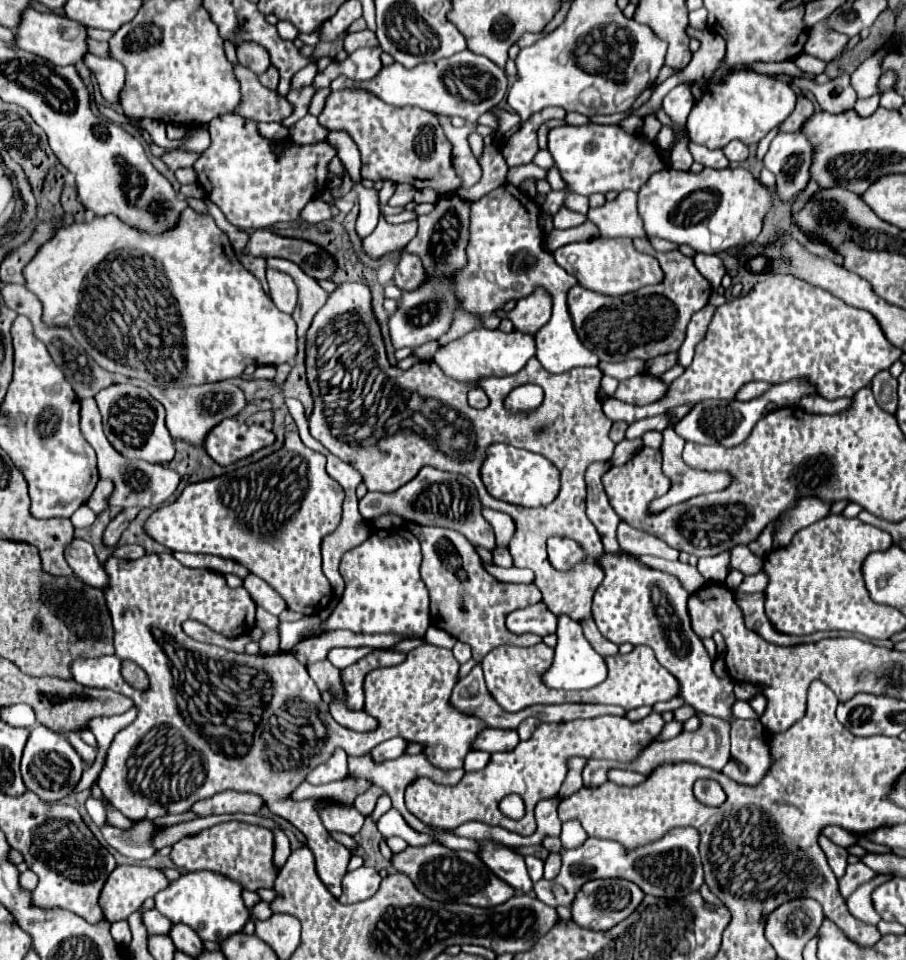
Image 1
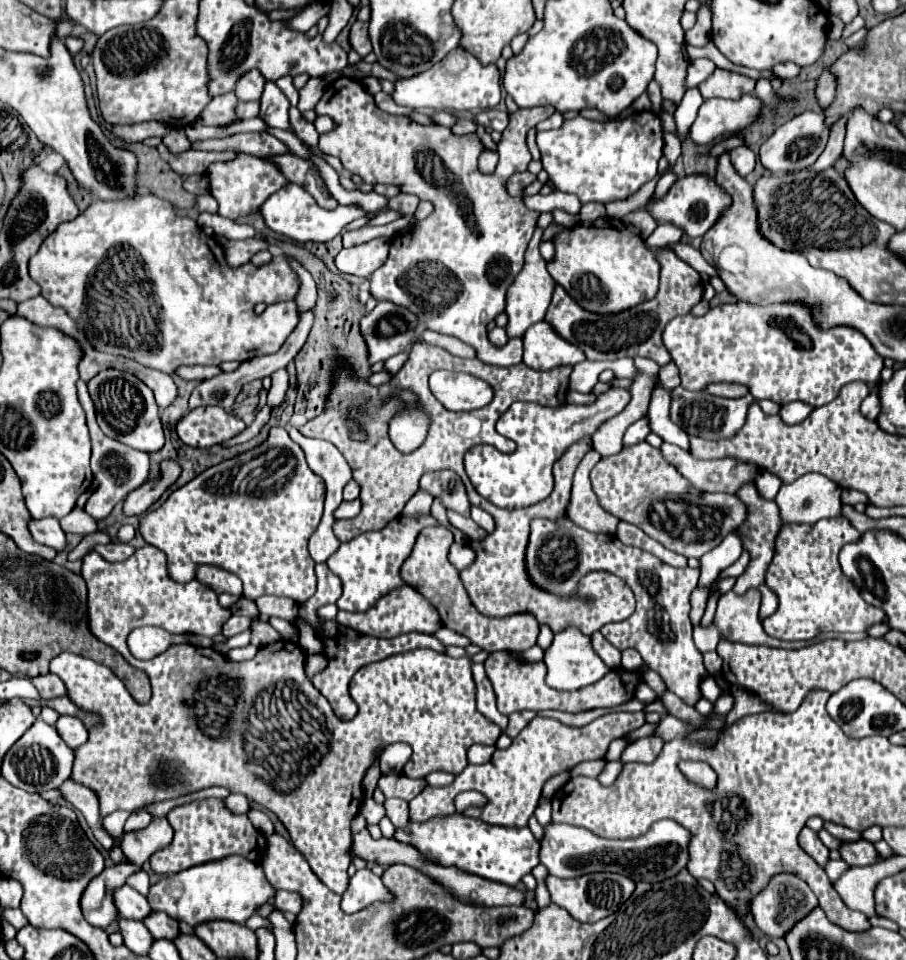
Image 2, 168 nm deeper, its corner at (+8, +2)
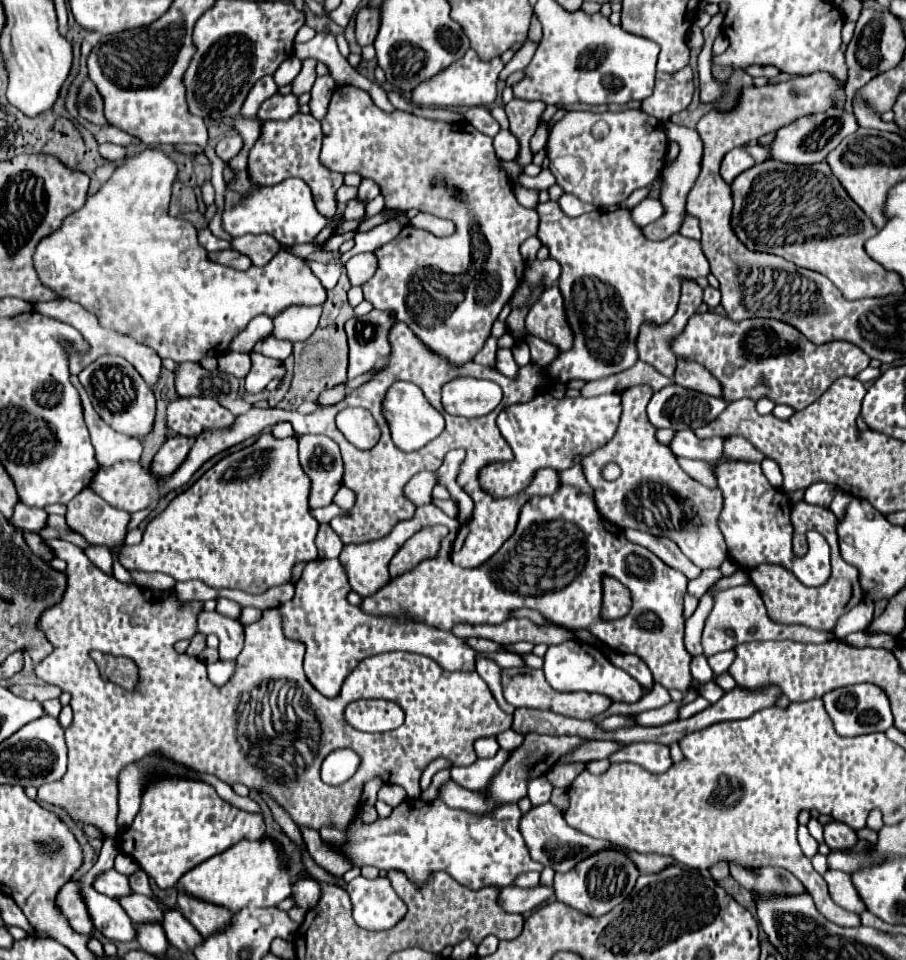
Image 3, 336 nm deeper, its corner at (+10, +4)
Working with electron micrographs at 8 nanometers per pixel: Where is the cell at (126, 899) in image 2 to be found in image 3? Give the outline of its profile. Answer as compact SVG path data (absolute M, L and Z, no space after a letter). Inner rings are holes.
M108 869L104 873L100 873L96 879L94 879L94 889L98 893L104 893L108 897L122 897L124 893L132 893L130 887L128 887L128 877L118 873L116 869Z

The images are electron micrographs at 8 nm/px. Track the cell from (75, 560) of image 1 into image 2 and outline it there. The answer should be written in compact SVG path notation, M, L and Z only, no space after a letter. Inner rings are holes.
M34 519L30 523L30 531L38 543L48 545L48 547L56 549L58 553L62 553L68 545L66 533L62 531L58 519Z

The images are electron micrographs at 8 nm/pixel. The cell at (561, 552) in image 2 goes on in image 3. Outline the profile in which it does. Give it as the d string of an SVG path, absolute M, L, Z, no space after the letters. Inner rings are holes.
M560 485L556 493L540 497L534 495L522 507L516 531L512 537L488 559L484 565L462 569L456 567L450 559L434 557L422 561L412 571L392 579L378 593L364 599L360 605L368 609L372 615L392 615L392 617L416 617L428 625L436 625L438 629L452 629L452 625L468 623L468 625L498 625L508 621L518 609L536 609L546 621L554 625L564 625L566 629L586 629L596 639L606 643L618 653L632 653L640 657L654 675L654 681L666 689L690 689L690 661L692 655L684 647L684 617L682 603L686 595L688 579L664 565L656 555L648 549L626 541L624 529L608 523L596 509L594 499L582 493L578 487ZM616 577L630 591L632 609L620 619L602 619L602 579Z

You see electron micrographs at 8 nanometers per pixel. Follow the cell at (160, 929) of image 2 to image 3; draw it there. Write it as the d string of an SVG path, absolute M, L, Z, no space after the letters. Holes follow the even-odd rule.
M132 893L132 895L118 897L118 903L122 905L122 909L128 913L128 917L134 923L140 923L140 921L156 921L156 923L160 923L162 921L162 909L158 907L158 903L152 897Z

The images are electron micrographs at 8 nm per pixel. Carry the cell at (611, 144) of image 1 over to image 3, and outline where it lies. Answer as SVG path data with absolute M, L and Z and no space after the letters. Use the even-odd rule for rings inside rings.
M576 111L566 113L552 129L548 137L548 157L550 161L558 161L562 157L576 157L584 163L584 175L578 179L566 169L556 167L550 163L558 185L566 191L576 195L584 203L592 203L596 207L610 207L616 205L636 189L648 187L662 171L664 157L668 151L668 137L664 123L646 115L644 111L622 111L622 113L590 113L590 111ZM598 121L606 121L610 133L606 137L594 137L592 127Z

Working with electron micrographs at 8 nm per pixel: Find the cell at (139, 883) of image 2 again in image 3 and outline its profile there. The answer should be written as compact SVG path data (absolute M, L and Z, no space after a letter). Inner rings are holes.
M118 853L118 855L116 855L116 861L114 861L114 869L120 871L120 873L124 873L124 875L128 877L128 875L132 875L132 873L138 869L138 863L132 861L128 855Z

